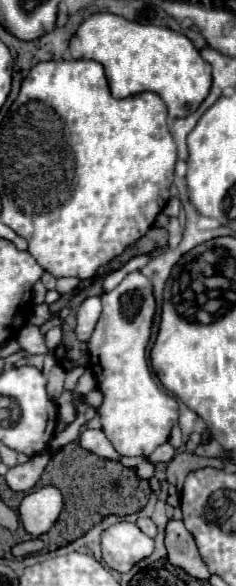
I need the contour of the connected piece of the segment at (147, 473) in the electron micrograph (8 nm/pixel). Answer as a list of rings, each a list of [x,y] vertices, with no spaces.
[[[136,456],[136,458],[120,458],[120,462],[124,466],[128,466],[130,470],[136,472],[136,476],[140,480],[150,480],[154,476],[154,462],[150,462],[148,456]]]

